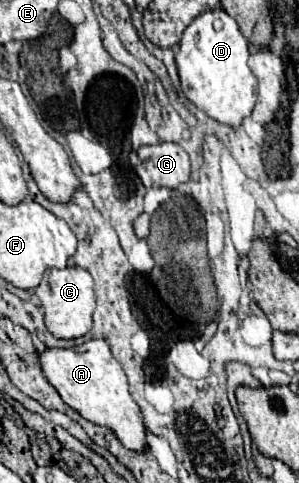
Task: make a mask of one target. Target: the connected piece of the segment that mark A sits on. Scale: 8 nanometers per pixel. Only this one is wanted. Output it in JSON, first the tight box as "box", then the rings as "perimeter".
{"box":[37,338,147,452],"perimeter":[[[91,338],[73,348],[45,348],[43,352],[37,352],[37,360],[45,378],[55,386],[67,406],[75,408],[89,422],[113,430],[125,448],[133,448],[139,452],[147,446],[147,426],[143,422],[139,406],[129,394],[127,376],[121,364],[113,358],[105,340]]]}

